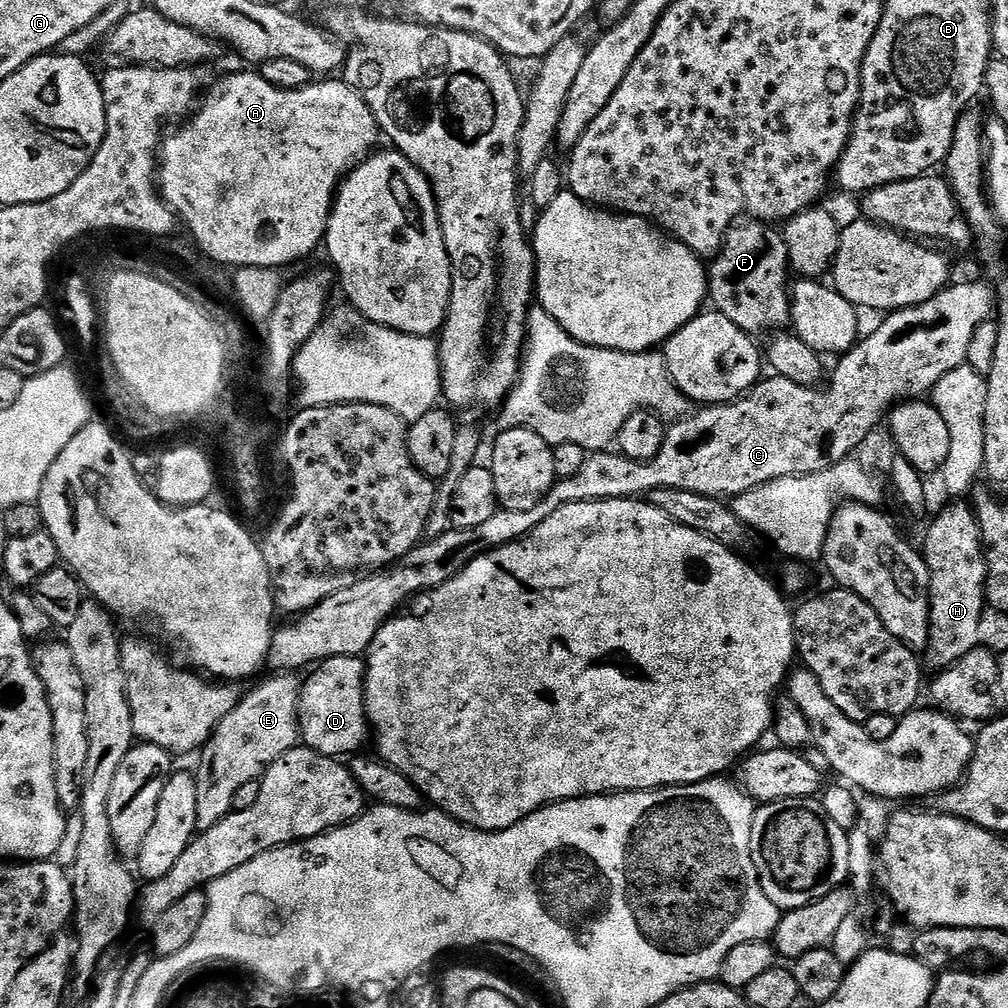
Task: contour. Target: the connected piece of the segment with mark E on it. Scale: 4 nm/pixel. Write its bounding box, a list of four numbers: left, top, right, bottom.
[194,672,302,829]

